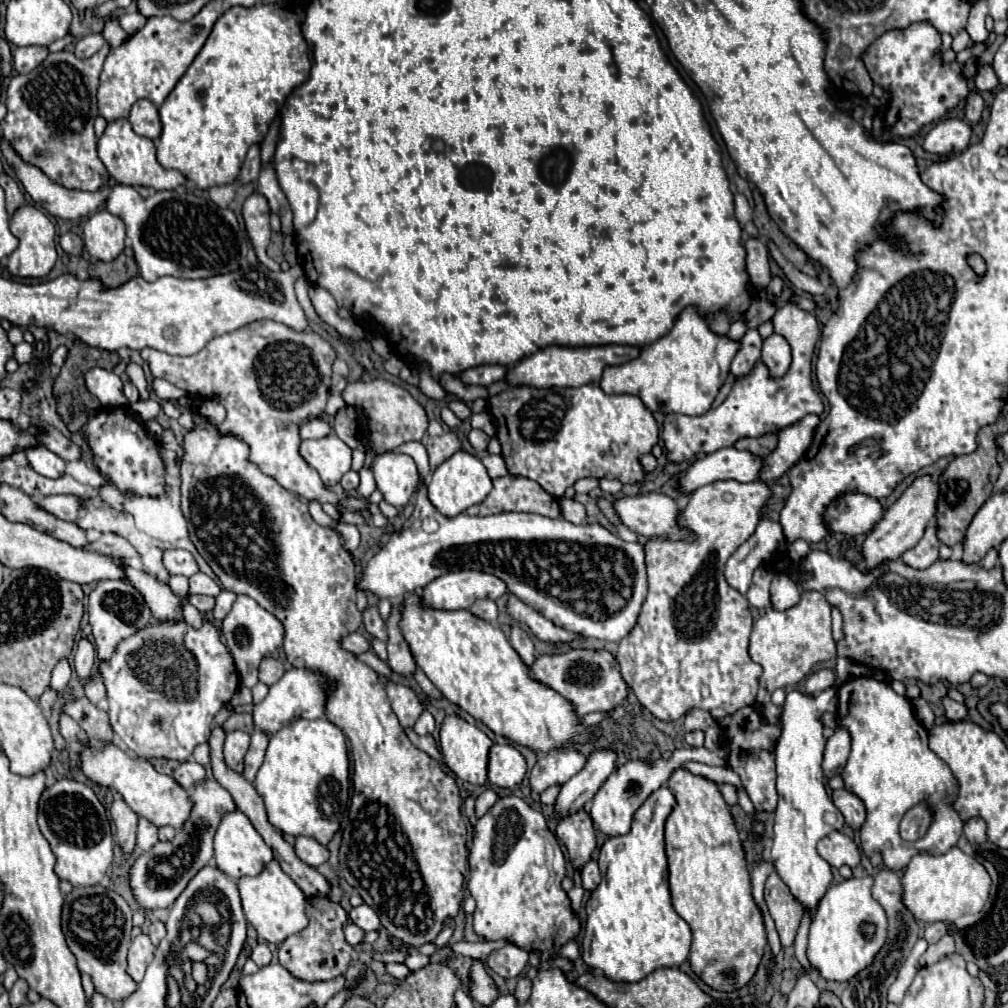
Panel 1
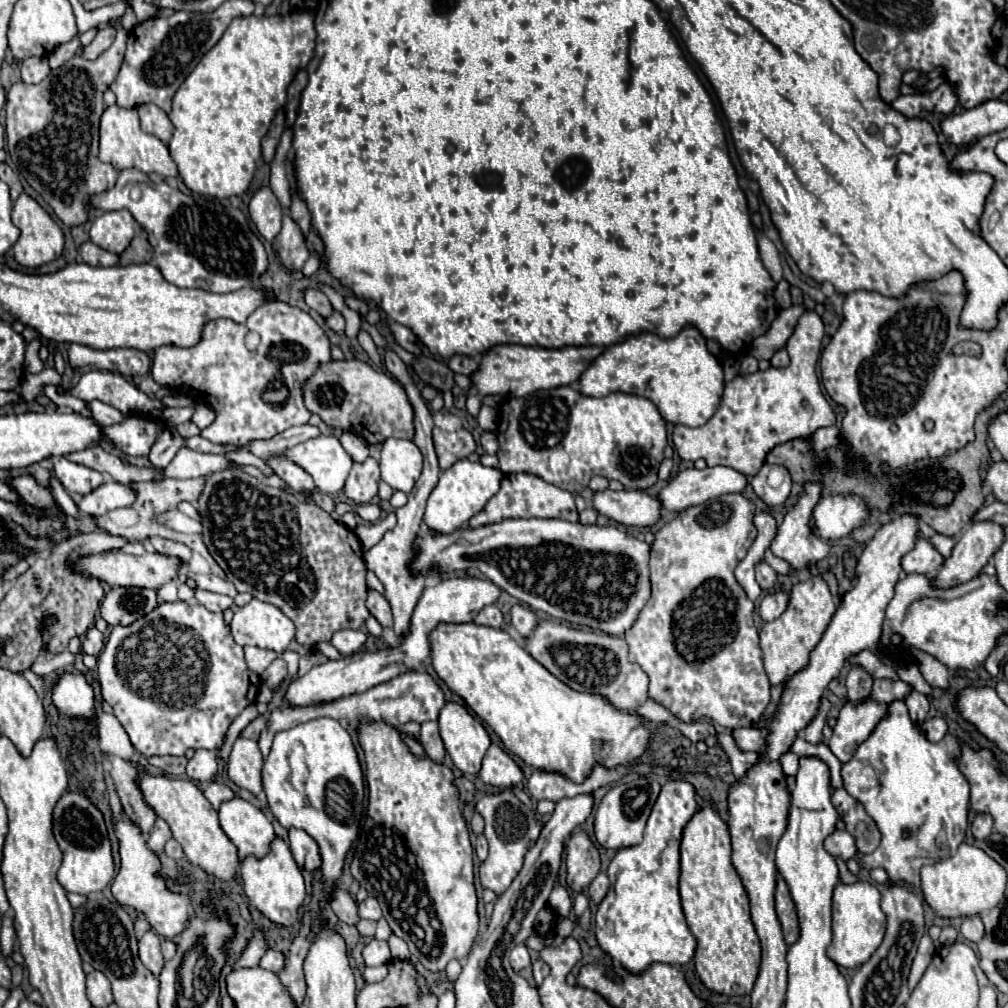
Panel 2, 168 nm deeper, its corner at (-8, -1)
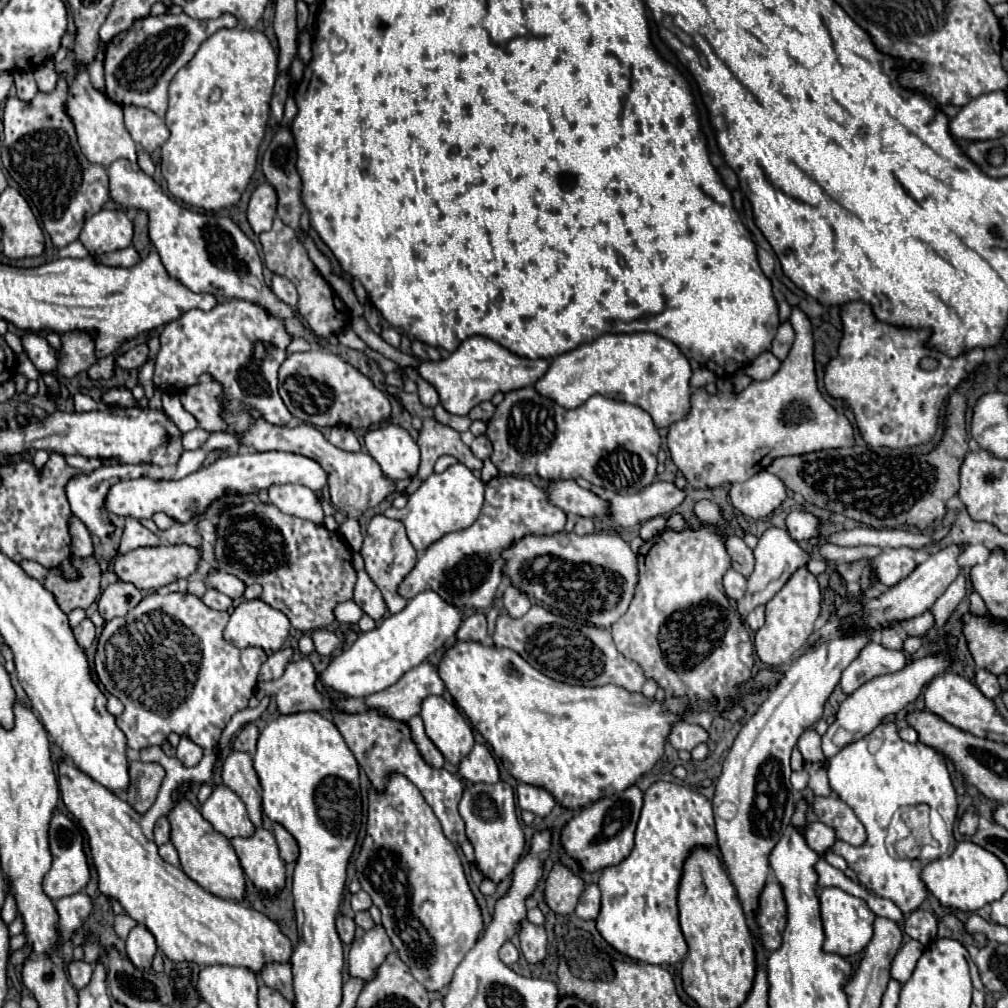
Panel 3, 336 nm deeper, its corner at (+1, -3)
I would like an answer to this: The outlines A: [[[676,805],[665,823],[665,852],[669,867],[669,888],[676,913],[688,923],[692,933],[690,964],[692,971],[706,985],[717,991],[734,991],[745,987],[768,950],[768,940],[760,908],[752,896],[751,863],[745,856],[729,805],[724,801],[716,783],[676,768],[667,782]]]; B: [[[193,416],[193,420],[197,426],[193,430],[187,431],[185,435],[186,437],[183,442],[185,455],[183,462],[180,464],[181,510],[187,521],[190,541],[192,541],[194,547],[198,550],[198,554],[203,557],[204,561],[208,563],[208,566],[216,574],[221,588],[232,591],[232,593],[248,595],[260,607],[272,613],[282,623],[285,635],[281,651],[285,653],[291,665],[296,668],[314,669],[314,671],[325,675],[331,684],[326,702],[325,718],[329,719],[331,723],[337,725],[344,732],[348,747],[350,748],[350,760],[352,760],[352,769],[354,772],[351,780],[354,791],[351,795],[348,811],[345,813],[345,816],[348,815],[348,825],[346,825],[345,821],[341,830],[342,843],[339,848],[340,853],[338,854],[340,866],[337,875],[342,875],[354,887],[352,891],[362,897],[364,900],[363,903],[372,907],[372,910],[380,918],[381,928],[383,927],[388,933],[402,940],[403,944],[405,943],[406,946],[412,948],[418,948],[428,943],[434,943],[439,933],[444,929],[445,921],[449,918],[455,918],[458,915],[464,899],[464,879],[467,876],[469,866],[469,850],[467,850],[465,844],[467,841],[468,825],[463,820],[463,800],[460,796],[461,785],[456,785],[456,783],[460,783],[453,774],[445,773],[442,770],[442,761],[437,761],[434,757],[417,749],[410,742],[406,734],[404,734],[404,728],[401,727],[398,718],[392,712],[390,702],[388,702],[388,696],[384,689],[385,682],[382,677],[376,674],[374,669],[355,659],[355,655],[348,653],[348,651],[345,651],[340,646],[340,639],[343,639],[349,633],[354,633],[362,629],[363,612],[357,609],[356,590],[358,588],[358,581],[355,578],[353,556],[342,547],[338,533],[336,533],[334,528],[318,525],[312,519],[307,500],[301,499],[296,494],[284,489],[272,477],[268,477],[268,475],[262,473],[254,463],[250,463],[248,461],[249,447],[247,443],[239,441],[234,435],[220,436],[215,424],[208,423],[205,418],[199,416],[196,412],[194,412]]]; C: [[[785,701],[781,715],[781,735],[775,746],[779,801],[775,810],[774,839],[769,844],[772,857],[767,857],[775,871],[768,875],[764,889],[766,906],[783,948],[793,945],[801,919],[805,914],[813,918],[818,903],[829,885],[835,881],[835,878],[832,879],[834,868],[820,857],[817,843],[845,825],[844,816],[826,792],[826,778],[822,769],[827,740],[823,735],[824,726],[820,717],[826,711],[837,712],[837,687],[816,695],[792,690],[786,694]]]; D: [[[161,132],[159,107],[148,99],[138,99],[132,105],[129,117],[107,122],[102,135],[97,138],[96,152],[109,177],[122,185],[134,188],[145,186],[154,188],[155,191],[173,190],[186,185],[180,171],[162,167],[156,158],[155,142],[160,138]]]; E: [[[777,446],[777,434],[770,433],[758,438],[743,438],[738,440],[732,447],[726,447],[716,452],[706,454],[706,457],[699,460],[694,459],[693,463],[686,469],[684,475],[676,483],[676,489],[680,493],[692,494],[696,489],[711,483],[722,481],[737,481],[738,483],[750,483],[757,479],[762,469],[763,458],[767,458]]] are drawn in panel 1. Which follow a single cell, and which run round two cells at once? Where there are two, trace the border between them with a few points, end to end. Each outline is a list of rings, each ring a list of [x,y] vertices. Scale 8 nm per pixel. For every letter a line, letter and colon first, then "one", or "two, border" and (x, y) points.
A: one
B: one
C: two, border (775, 870), (789, 890), (789, 893), (805, 913)
D: two, border (128, 118), (128, 122), (133, 130), (154, 142)
E: two, border (732, 446), (740, 450), (747, 450), (762, 458)

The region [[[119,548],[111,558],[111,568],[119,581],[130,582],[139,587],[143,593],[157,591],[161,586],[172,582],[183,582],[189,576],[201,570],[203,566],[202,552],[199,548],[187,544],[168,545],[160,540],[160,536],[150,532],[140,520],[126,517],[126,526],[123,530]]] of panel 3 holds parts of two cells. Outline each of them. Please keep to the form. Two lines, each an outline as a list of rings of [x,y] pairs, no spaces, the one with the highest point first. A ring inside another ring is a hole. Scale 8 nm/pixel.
[[[126,517],[126,526],[122,534],[119,548],[117,548],[115,556],[110,560],[111,565],[118,556],[131,553],[131,550],[141,547],[160,546],[162,543],[160,536],[150,532],[140,520],[132,517]]]
[[[161,543],[160,546],[141,547],[131,550],[131,553],[118,556],[111,568],[119,577],[119,581],[130,582],[139,587],[143,593],[147,593],[157,591],[161,586],[167,586],[172,582],[183,582],[201,570],[199,564],[203,566],[202,552],[199,548],[185,543],[176,545]]]

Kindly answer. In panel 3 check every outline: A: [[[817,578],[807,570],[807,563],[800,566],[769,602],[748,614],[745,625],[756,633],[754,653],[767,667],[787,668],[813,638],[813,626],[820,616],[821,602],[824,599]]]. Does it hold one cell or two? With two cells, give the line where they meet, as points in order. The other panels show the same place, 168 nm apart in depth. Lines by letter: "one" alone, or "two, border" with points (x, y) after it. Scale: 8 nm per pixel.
A: two, border (764, 604), (764, 621), (762, 626), (755, 632)

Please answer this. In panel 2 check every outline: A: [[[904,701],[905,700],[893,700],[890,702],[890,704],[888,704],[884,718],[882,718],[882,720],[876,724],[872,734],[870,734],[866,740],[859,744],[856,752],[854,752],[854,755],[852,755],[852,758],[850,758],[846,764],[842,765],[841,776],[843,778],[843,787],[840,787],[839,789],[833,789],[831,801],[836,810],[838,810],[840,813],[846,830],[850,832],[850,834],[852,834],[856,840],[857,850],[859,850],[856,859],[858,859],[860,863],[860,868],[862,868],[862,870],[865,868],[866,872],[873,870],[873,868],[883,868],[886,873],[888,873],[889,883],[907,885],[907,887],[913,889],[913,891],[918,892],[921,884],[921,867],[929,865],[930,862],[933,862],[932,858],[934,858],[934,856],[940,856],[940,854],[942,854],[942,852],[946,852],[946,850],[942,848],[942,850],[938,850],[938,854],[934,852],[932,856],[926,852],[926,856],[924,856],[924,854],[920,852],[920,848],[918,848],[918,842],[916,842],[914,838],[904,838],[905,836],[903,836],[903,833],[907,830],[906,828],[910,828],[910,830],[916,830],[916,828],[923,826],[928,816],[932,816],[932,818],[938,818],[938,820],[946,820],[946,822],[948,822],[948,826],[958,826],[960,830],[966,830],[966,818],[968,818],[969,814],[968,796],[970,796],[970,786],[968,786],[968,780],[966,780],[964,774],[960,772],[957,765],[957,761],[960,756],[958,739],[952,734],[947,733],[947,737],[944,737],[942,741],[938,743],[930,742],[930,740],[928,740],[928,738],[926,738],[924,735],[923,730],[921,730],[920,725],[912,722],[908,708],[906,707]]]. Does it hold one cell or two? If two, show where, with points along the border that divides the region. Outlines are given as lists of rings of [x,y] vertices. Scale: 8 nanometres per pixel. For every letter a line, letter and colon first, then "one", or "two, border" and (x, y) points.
A: two, border (842, 787), (862, 804), (880, 834), (880, 841), (871, 852), (859, 853)

